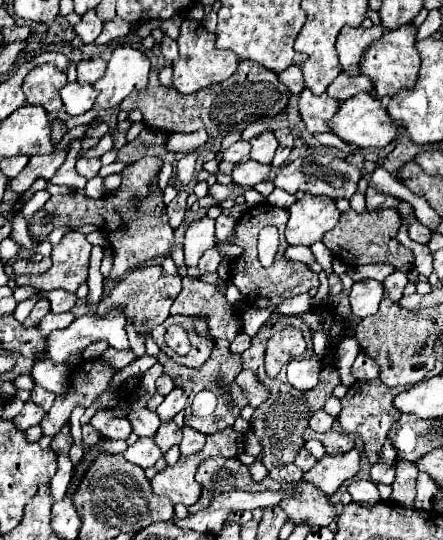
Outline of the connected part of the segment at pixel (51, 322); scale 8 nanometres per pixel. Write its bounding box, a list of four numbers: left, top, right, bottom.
[39,313,75,335]

